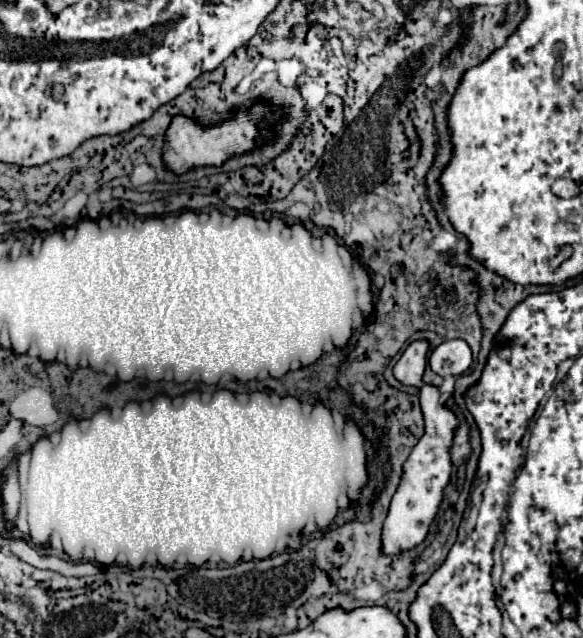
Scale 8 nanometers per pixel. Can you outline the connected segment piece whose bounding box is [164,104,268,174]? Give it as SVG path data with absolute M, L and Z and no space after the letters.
M256 104L252 106L248 112L240 110L236 112L230 120L224 120L222 124L204 130L200 126L196 126L192 120L176 116L168 128L168 136L166 136L166 146L164 146L164 162L176 172L182 174L190 168L196 166L220 166L224 160L228 160L234 154L244 154L254 146L254 140L258 140L258 122L260 118L268 112L268 108L264 104Z

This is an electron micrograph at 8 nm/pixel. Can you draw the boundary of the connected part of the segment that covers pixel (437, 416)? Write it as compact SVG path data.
M428 384L420 386L420 404L426 420L426 434L420 438L420 442L410 452L410 458L402 466L402 478L392 498L392 512L388 512L388 518L384 522L384 532L382 532L384 554L410 550L426 538L430 522L434 520L438 506L442 502L442 492L450 482L450 470L452 470L450 444L458 420L454 418L452 410L438 404L438 398L440 398L440 390L436 386L428 386Z

